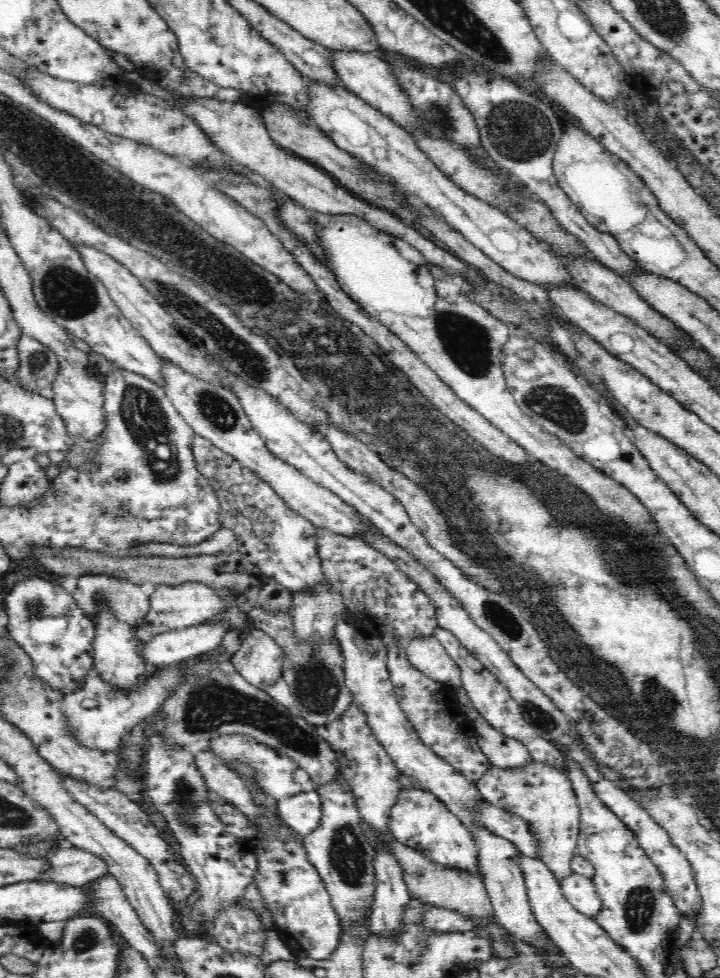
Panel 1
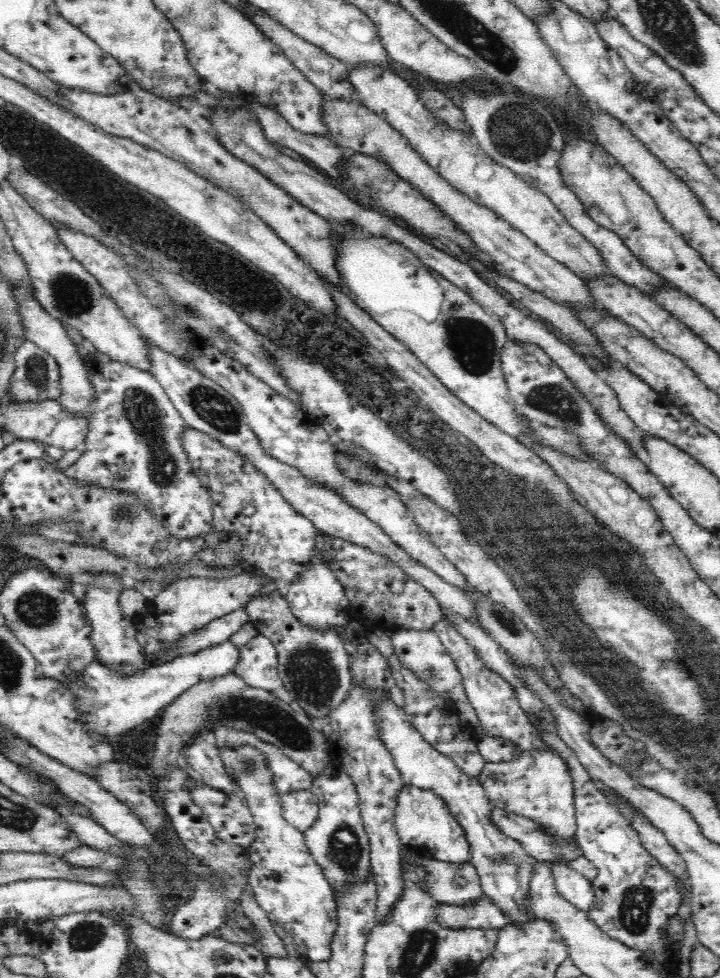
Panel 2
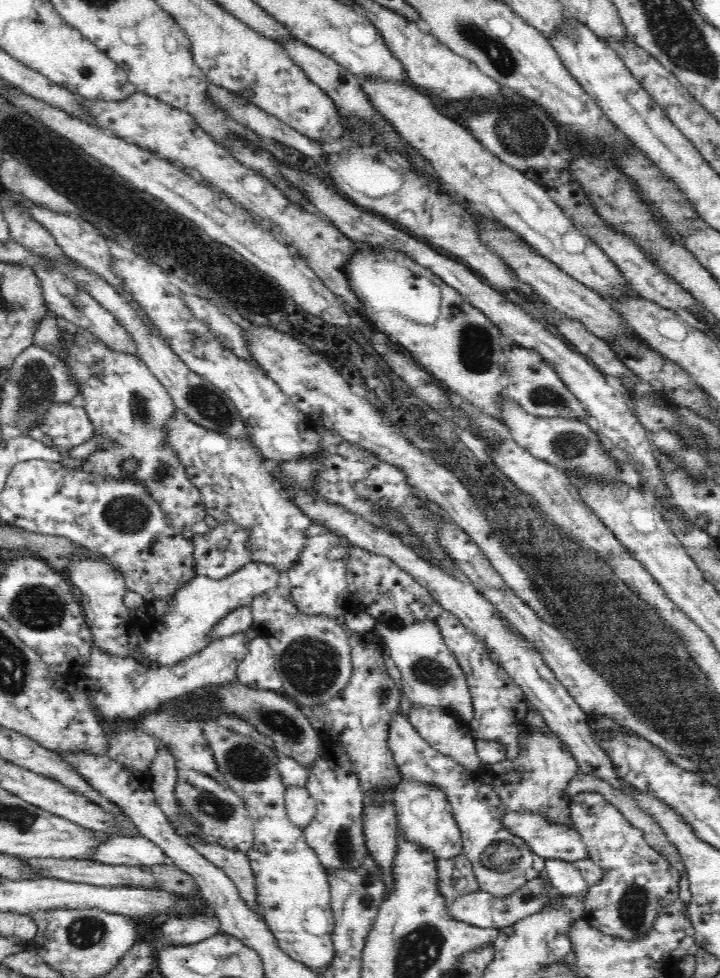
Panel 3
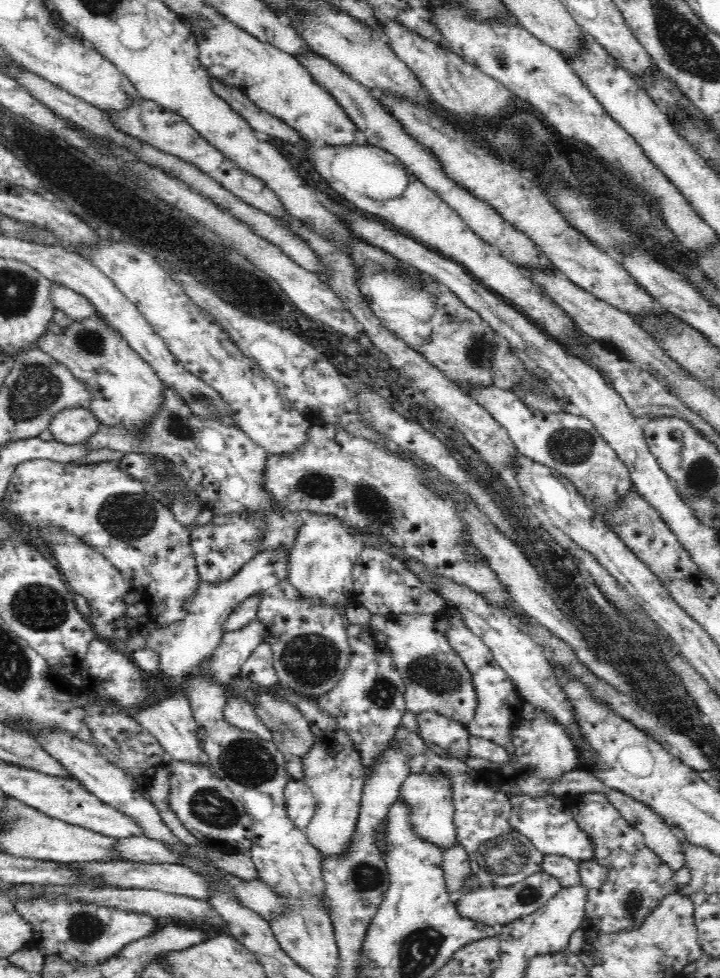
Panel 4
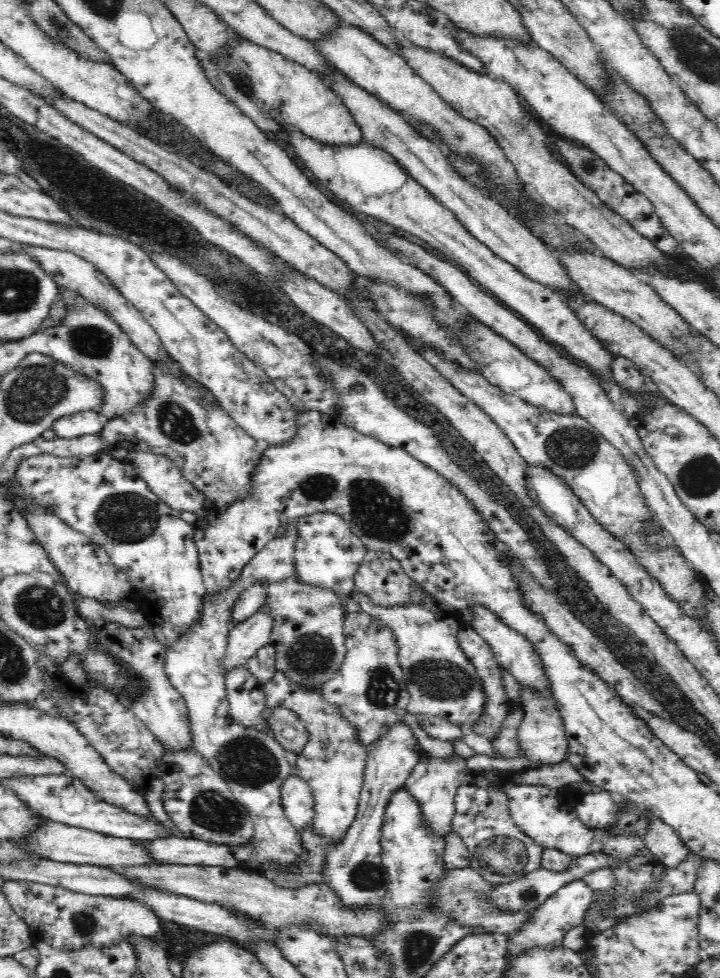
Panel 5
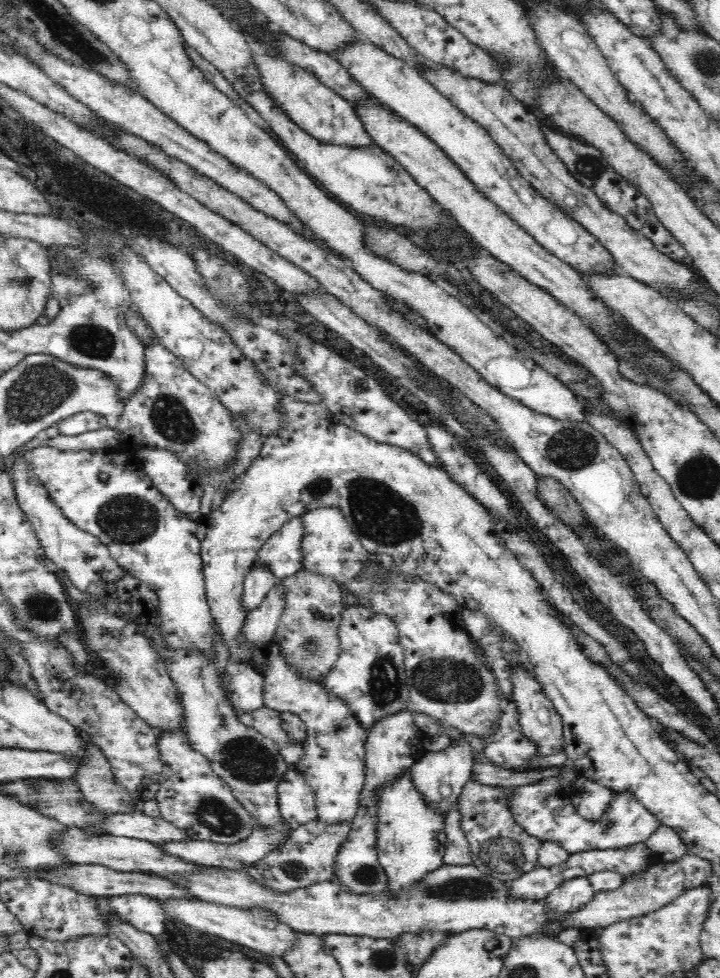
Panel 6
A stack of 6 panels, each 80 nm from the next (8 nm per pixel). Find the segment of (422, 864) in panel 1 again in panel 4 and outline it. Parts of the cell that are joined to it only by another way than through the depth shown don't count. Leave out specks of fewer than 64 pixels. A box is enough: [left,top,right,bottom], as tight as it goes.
[442,842,474,903]

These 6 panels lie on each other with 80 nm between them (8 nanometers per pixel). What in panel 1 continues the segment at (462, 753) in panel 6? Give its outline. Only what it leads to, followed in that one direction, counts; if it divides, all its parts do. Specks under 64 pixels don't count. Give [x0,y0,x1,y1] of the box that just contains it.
[390,788,479,874]

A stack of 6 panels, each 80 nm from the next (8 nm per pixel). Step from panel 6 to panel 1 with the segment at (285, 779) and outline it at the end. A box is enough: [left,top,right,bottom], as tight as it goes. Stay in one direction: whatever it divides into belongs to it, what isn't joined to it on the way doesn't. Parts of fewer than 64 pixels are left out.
[277,787,322,837]

